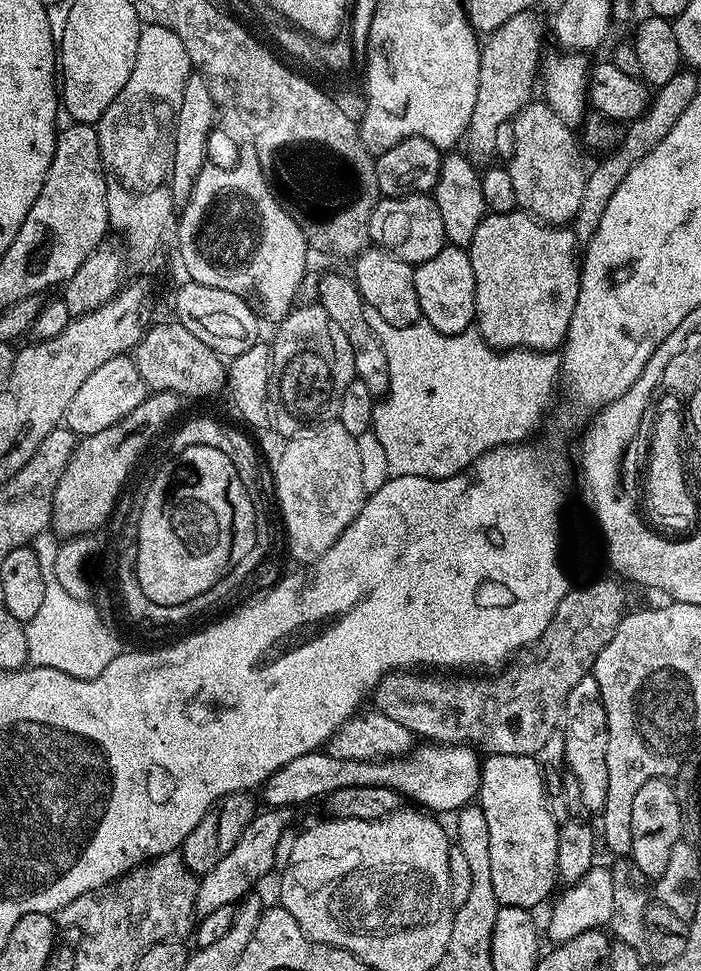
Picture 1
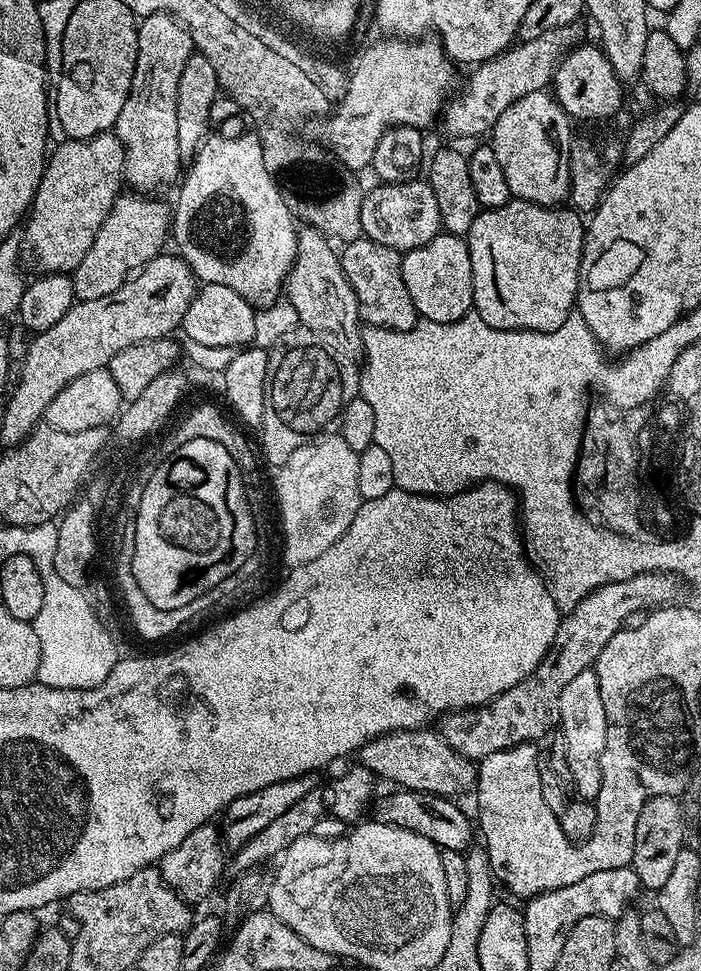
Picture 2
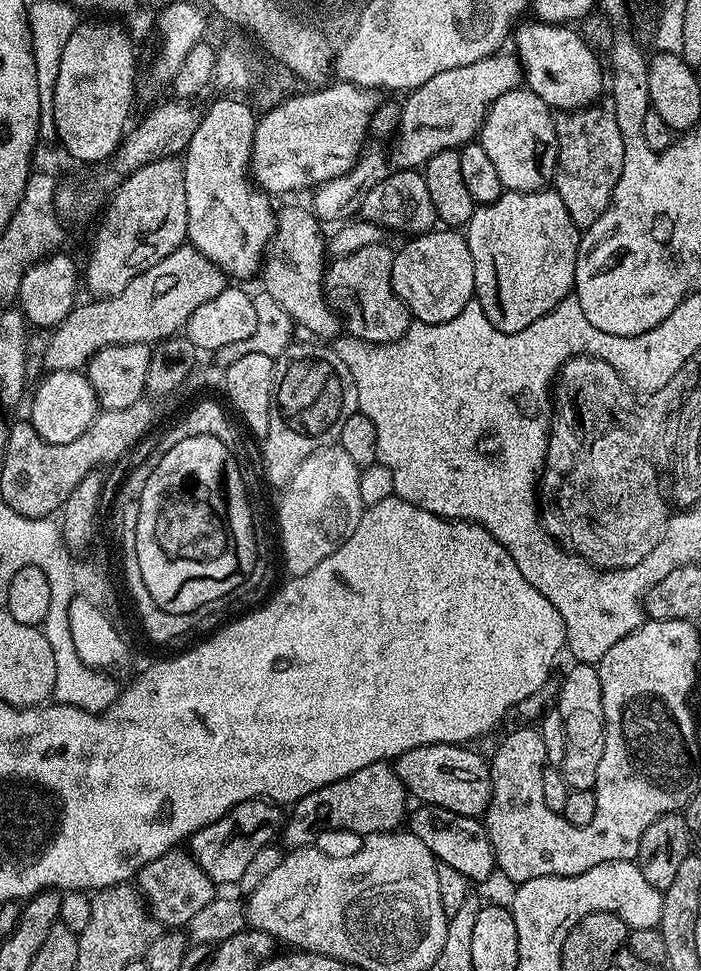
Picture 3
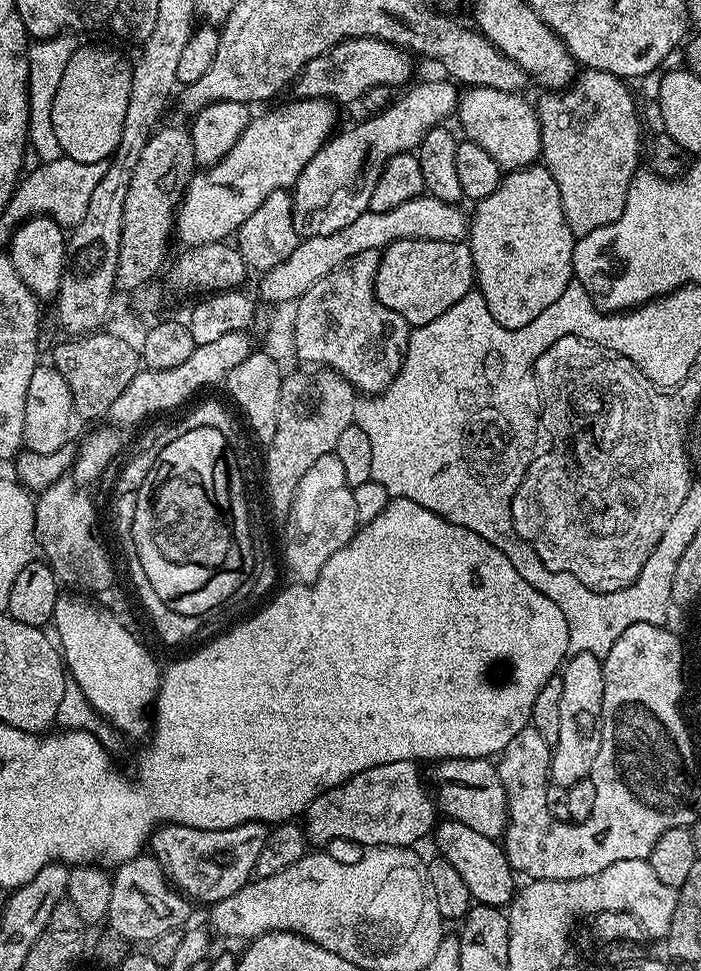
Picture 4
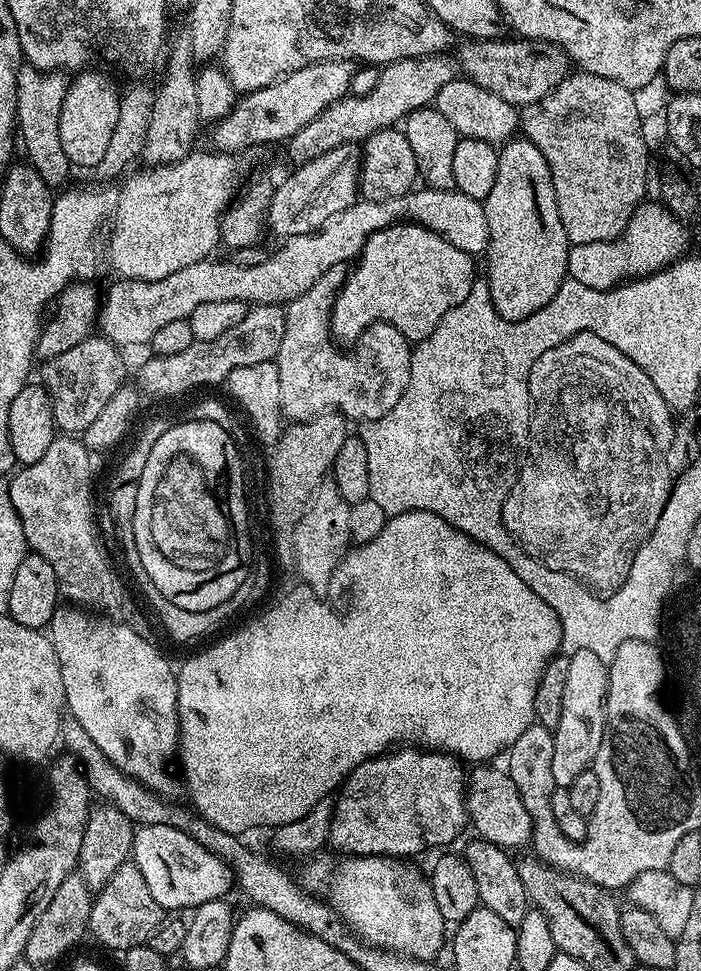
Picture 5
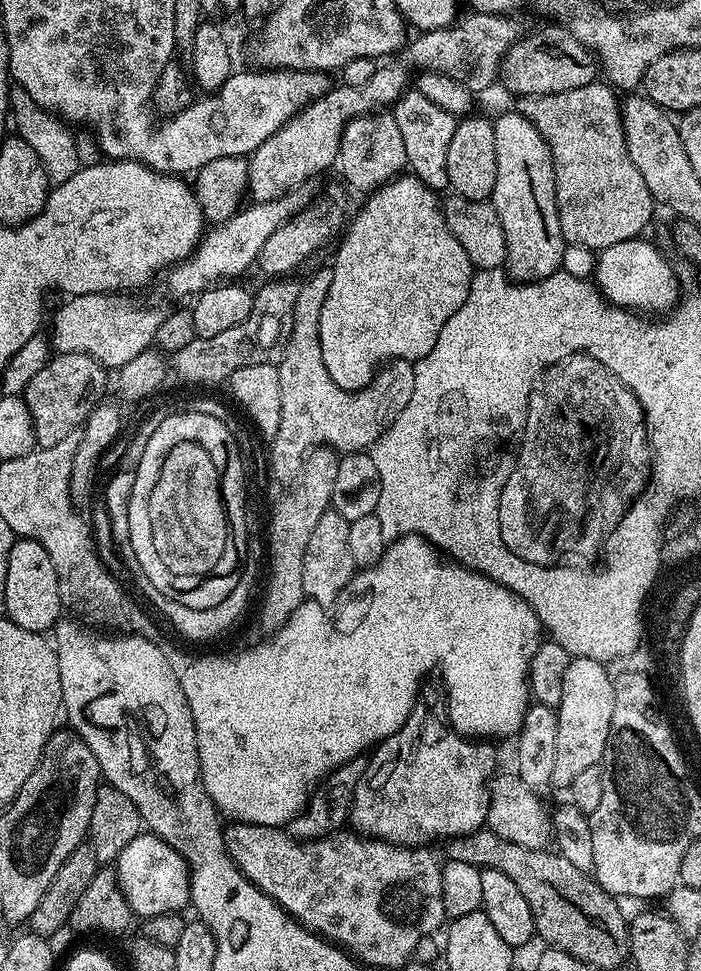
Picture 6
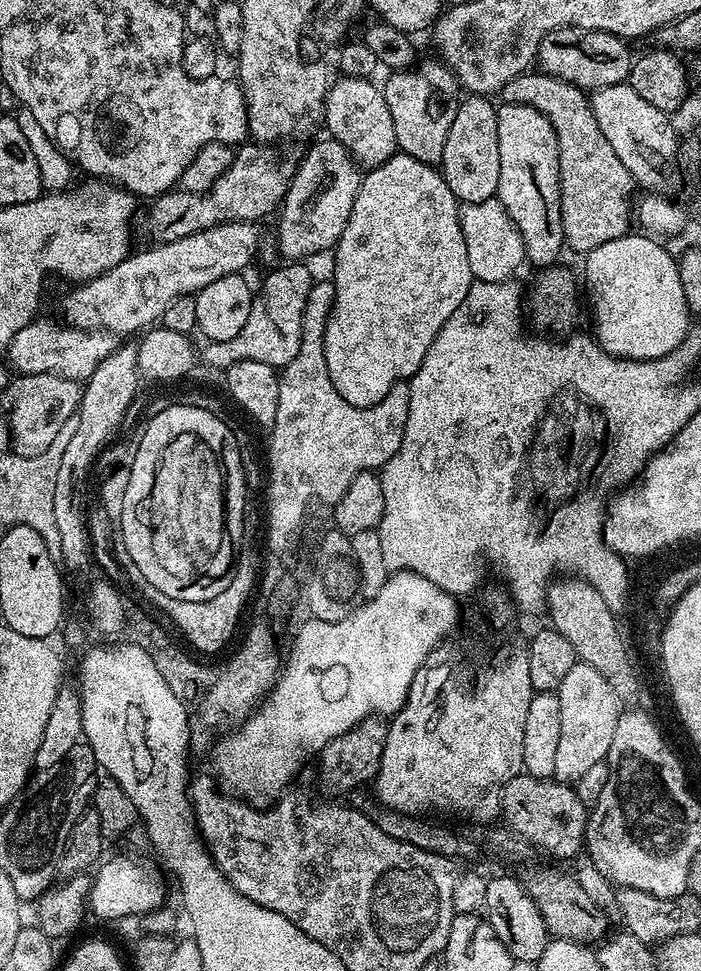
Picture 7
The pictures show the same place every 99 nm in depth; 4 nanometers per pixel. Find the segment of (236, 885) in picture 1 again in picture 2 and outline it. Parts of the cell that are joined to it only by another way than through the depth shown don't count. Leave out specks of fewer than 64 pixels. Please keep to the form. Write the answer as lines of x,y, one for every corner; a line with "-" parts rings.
353,766
345,776
340,776
337,780
329,782
328,800
324,797
323,787
313,788
310,794
306,794
306,798
298,798
298,802
294,802
294,806
290,806
290,810
286,810
286,814
282,814
282,818
274,818
274,822
270,822
270,826
266,826
258,834
254,834
254,838
250,838
250,842
246,842
241,848
235,849
233,856
236,857
233,860
231,857
231,867
233,864
236,867
235,871
241,873
255,869
260,866
256,864
264,864
267,860
274,859
273,861
275,861
298,838
313,835
317,831
316,823
323,818
327,808
340,820
359,821
363,817
360,815
367,808
369,811
370,805
373,803
372,791
375,790
376,784
378,785
378,778
369,768

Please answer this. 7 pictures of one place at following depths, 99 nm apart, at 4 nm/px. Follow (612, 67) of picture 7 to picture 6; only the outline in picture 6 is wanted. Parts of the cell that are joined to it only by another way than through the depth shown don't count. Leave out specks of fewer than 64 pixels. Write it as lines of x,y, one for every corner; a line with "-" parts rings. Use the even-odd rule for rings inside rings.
559,26
540,28
516,41
500,64
499,79
517,96
545,96
558,94
562,90
578,90
578,86
593,83
598,76
598,61
595,54
570,30
-
528,36
528,37
527,37
-
597,72
597,76
596,76

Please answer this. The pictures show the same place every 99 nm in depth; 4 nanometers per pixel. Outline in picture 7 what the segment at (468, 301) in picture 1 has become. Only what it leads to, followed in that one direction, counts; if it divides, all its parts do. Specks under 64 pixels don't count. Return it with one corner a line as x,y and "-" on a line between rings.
397,151
396,155
391,156
386,162
382,162
376,168
369,168
363,173
360,189
354,198
354,210
350,210
350,222
346,222
346,230
342,230
342,238
334,249
335,256
336,265
332,268
330,279
336,288
336,293
324,335
326,370
334,390
342,398
346,398
346,402
350,402
350,406
369,408
382,402
382,398
386,398
386,394
390,394
390,390
395,384
411,381
414,373
422,366
422,358
426,358
426,350
430,350
434,338
438,338
438,330
442,330
446,318
450,318
450,314
454,314
454,310
458,310
458,306
462,306
462,298
466,298
466,294
470,290
474,279
472,258
466,246
466,238
462,238
460,204
450,190
450,186
446,186
443,175
433,165
418,162
418,158
410,158
405,152

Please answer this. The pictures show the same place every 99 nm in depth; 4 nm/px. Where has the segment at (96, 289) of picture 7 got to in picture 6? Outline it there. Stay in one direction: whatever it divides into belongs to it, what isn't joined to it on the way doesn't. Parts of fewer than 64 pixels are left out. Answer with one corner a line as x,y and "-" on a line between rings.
301,186
270,202
249,203
249,208
248,205
241,207
226,223
209,227
195,252
167,269
169,290
176,296
192,298
204,289
213,287
217,282
240,278
248,267
251,269
255,265
258,250
262,250
263,244
270,239
270,234
274,234
278,226
282,226
296,213
308,207
314,196
310,189
311,187

